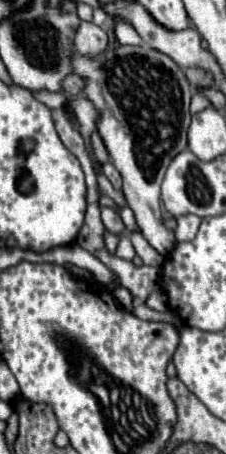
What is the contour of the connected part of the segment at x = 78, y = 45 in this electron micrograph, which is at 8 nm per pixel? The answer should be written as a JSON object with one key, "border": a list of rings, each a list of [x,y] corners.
{"border":[[[81,21],[75,31],[73,45],[75,45],[75,51],[81,55],[97,55],[107,47],[107,33],[95,23]]]}

